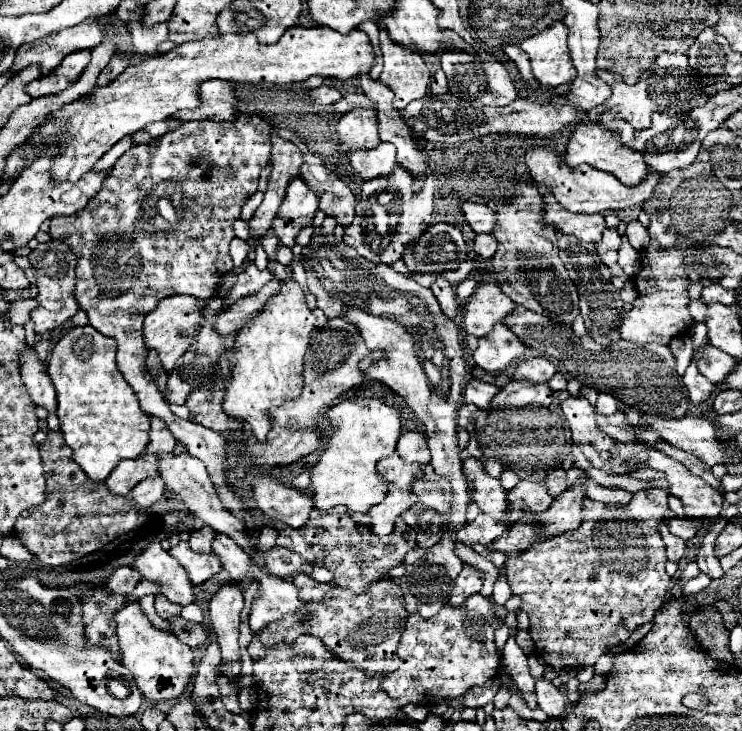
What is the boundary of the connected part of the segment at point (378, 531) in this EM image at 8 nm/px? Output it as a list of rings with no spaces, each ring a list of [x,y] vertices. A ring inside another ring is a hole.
[[[403,433],[397,441],[397,447],[393,451],[393,455],[383,457],[377,463],[377,471],[385,477],[387,481],[387,495],[385,501],[381,505],[375,505],[373,509],[369,509],[369,517],[371,521],[367,523],[367,527],[375,533],[375,535],[389,535],[395,527],[395,519],[407,511],[411,505],[415,505],[419,501],[419,497],[415,497],[411,493],[411,483],[413,479],[417,479],[421,475],[421,465],[429,463],[429,447],[427,447],[427,437],[423,433]]]

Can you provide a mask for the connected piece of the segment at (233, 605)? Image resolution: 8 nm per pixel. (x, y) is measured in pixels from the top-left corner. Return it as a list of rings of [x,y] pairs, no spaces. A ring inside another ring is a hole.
[[[223,585],[219,593],[209,601],[211,627],[217,635],[223,663],[241,661],[239,643],[237,643],[241,609],[243,609],[243,593],[239,585]]]

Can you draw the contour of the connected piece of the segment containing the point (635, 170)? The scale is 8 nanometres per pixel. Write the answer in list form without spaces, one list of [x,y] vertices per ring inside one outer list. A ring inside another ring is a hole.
[[[581,123],[577,125],[577,131],[573,133],[569,145],[567,145],[567,153],[565,153],[565,163],[571,165],[571,167],[577,167],[581,163],[587,163],[591,165],[593,169],[599,169],[599,171],[607,171],[611,175],[615,175],[623,185],[627,187],[633,187],[637,183],[641,183],[647,173],[649,173],[649,167],[647,163],[643,161],[641,153],[625,147],[621,141],[621,137],[613,131],[609,131],[607,127],[603,125],[595,125],[595,123]]]

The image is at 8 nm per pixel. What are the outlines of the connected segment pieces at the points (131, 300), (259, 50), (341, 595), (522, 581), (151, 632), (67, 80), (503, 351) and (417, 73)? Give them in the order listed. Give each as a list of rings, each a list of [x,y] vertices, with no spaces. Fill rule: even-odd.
[[[239,113],[233,123],[211,123],[211,121],[191,121],[183,123],[175,131],[151,139],[145,145],[135,145],[129,149],[117,165],[107,173],[101,189],[97,195],[81,209],[79,213],[71,217],[53,217],[49,235],[51,239],[65,241],[75,257],[77,257],[77,289],[75,297],[81,309],[85,309],[89,317],[89,325],[95,327],[99,333],[109,335],[117,341],[117,365],[123,373],[125,381],[131,385],[135,395],[139,397],[139,405],[147,415],[161,417],[167,421],[171,433],[177,441],[185,445],[185,449],[201,459],[211,475],[211,481],[215,483],[215,489],[219,493],[221,503],[237,517],[245,517],[245,511],[241,509],[241,497],[231,489],[225,487],[225,471],[227,471],[227,455],[225,455],[225,439],[221,433],[213,433],[211,429],[205,429],[193,421],[183,421],[177,415],[171,413],[167,401],[159,393],[157,385],[149,377],[145,369],[147,349],[141,341],[141,321],[145,313],[149,313],[157,305],[157,295],[193,295],[197,299],[209,299],[215,295],[215,287],[219,279],[233,267],[231,255],[229,255],[229,233],[225,233],[225,241],[221,241],[221,217],[225,217],[225,229],[233,225],[233,221],[239,219],[243,203],[257,191],[257,179],[261,169],[269,161],[269,149],[271,149],[271,125],[255,115]],[[147,239],[157,239],[157,277],[153,273],[137,273],[137,261],[135,251],[147,251]]]
[[[325,25],[315,27],[289,27],[283,37],[273,45],[261,45],[253,33],[249,35],[219,35],[215,39],[183,43],[173,51],[145,59],[137,65],[127,67],[119,79],[99,87],[93,97],[65,105],[61,113],[33,133],[33,137],[9,157],[5,167],[5,177],[13,177],[23,165],[29,165],[39,157],[33,153],[37,141],[47,141],[45,149],[59,147],[61,155],[53,157],[51,173],[55,181],[77,181],[83,173],[91,171],[93,165],[105,155],[121,137],[141,131],[147,123],[165,121],[179,109],[197,107],[197,89],[203,81],[223,79],[223,81],[241,81],[241,83],[301,83],[313,75],[331,77],[331,79],[353,79],[371,71],[375,65],[375,53],[369,43],[369,37],[359,29],[343,35]]]
[[[380,579],[365,593],[353,593],[349,589],[333,587],[319,603],[305,603],[307,619],[291,613],[261,629],[259,639],[265,649],[273,645],[291,645],[299,635],[315,635],[323,645],[341,661],[353,663],[365,671],[367,677],[387,675],[399,665],[397,645],[405,629],[405,603],[401,587],[392,579]]]
[[[653,488],[635,492],[631,503],[618,507],[605,507],[587,497],[583,499],[579,529],[537,543],[525,553],[511,553],[507,557],[505,575],[511,593],[521,597],[521,609],[529,613],[529,633],[537,653],[545,653],[541,657],[547,657],[547,663],[553,661],[559,665],[555,669],[595,665],[609,647],[625,643],[639,625],[651,621],[665,605],[667,591],[671,591],[671,577],[665,573],[665,543],[658,529],[668,506],[665,491]]]
[[[137,601],[125,605],[125,609],[117,613],[117,637],[123,665],[133,673],[137,687],[149,701],[171,701],[187,691],[191,679],[195,677],[193,649],[183,645],[173,633],[155,629]]]
[[[89,51],[69,53],[65,61],[61,61],[49,75],[43,75],[37,81],[31,81],[25,87],[25,93],[29,93],[31,97],[45,97],[61,89],[67,89],[73,81],[77,81],[77,77],[81,77],[89,59],[91,59]]]
[[[497,323],[493,331],[479,339],[479,347],[473,353],[477,367],[485,371],[499,371],[509,367],[519,355],[523,355],[525,345],[513,337],[513,331],[503,323]]]
[[[381,29],[381,53],[385,67],[379,81],[395,93],[395,109],[405,109],[411,101],[427,95],[431,71],[417,51],[389,41],[389,35]]]

